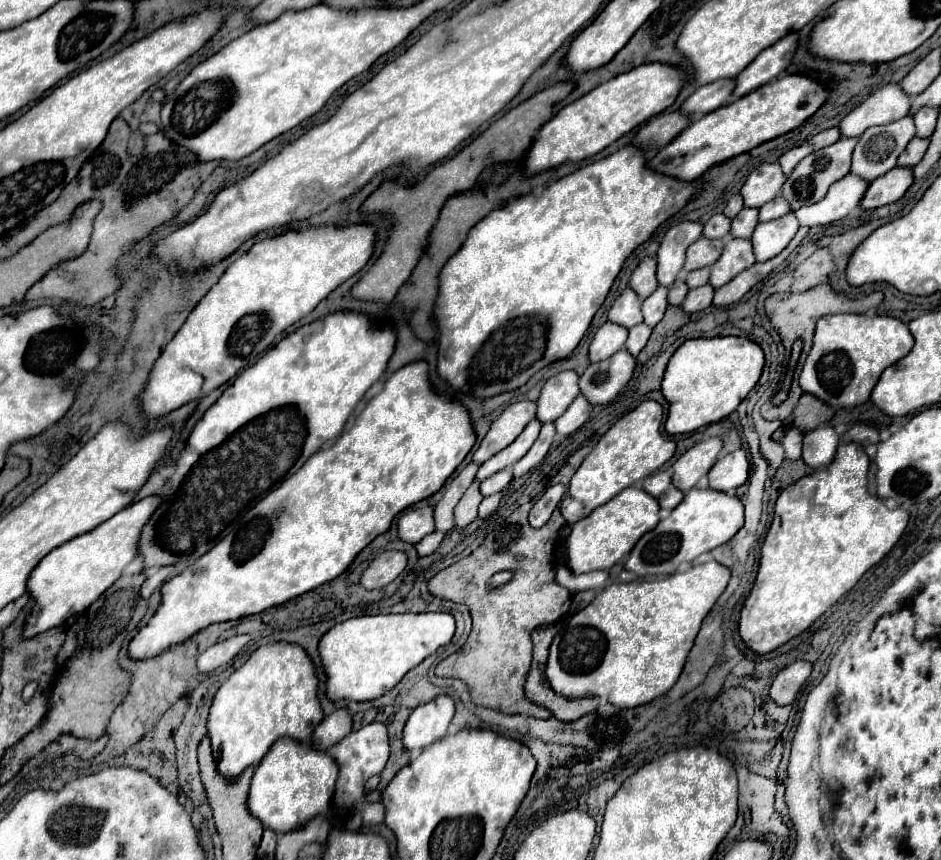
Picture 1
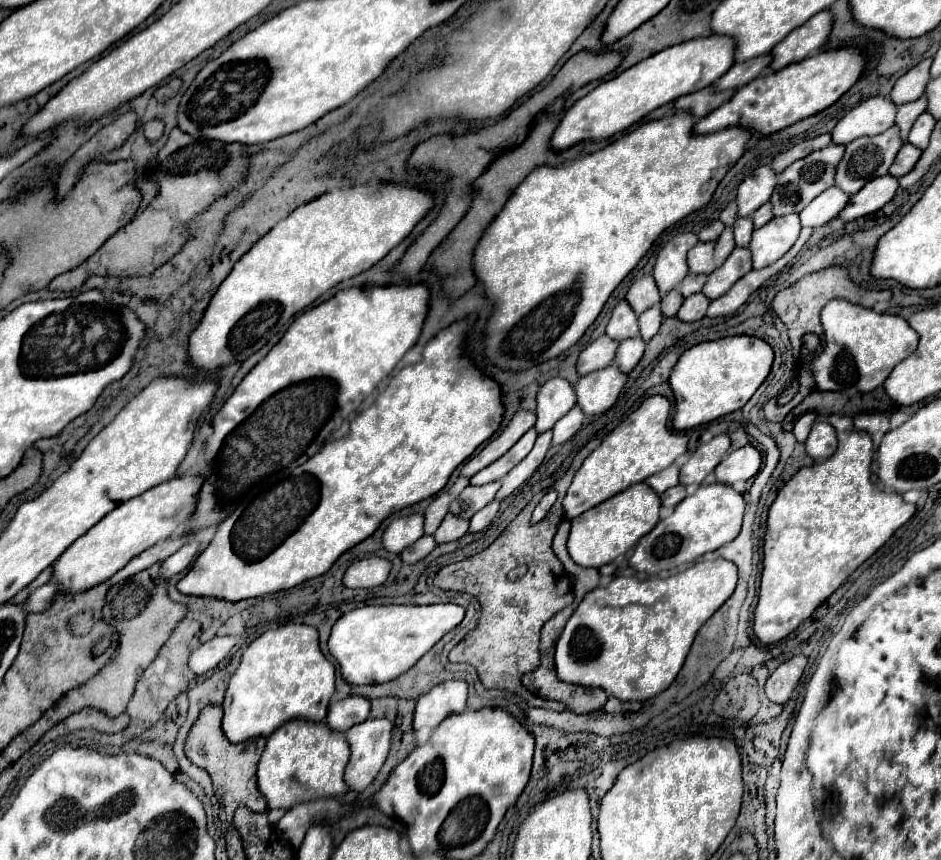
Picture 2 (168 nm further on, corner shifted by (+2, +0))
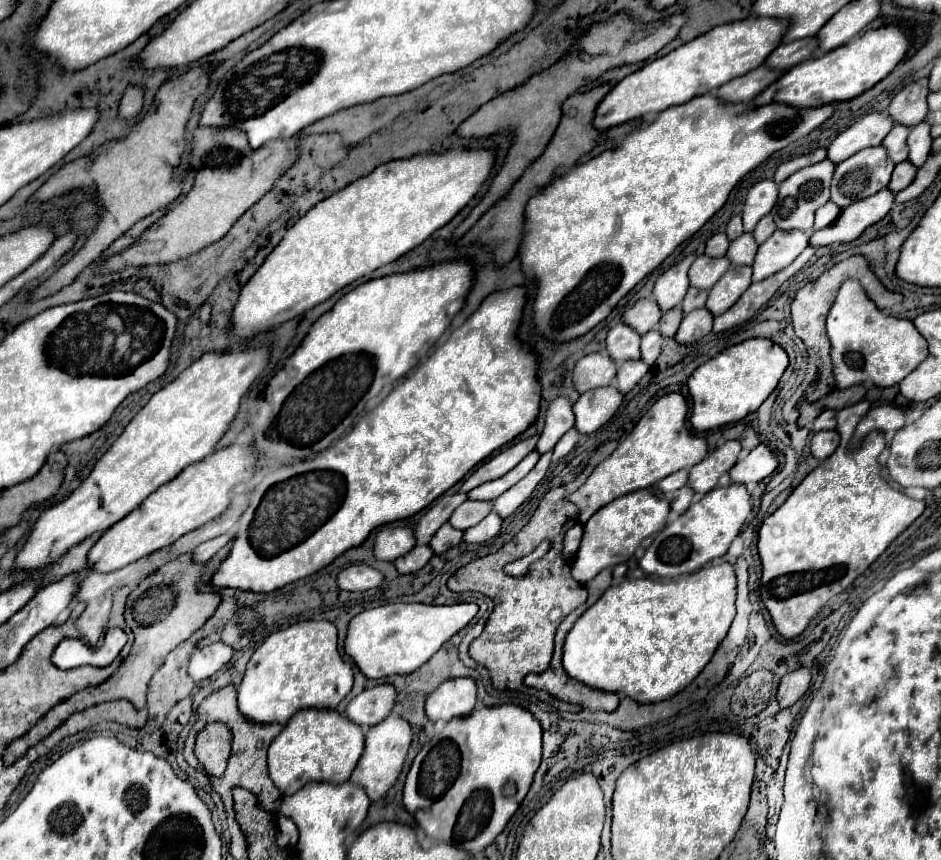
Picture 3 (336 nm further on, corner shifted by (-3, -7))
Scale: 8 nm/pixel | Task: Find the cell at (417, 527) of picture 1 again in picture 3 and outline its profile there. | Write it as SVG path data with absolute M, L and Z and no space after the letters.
M382 527L374 541L374 555L380 561L394 561L414 549L412 527Z

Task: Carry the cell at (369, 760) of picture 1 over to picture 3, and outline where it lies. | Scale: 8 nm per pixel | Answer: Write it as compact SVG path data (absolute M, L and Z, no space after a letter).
M388 715L382 723L370 727L368 733L366 733L364 753L362 753L362 757L360 757L358 765L356 765L356 769L352 771L350 783L360 785L360 787L366 791L366 795L370 797L370 801L376 801L376 799L384 797L386 791L394 785L394 781L396 781L398 775L400 775L400 769L402 769L402 763L404 763L404 759L406 759L410 741L412 741L410 723L406 723L406 721L400 719L400 717Z

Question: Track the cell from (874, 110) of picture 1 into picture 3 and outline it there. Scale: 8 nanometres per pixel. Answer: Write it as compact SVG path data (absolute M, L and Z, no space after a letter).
M872 111L864 115L832 141L828 147L828 159L838 165L866 147L880 145L882 139L890 133L890 127L894 127L894 121L888 113Z

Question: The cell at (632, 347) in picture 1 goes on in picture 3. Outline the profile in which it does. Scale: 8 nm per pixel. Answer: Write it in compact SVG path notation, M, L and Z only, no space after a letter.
M628 359L626 363L620 363L618 365L618 373L616 373L616 389L622 391L622 393L628 393L646 373L648 373L648 365L642 363L642 359Z

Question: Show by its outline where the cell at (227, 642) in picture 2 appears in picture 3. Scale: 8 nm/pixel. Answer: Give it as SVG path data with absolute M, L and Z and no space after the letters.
M222 641L212 643L208 647L202 647L198 651L194 651L194 655L190 657L190 667L188 667L188 675L194 681L202 681L212 677L222 665L226 665L234 655L234 649L230 645L224 645Z

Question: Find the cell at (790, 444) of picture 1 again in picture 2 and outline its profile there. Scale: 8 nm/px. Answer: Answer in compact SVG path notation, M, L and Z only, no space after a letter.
M809 412L809 414L803 414L803 416L795 422L793 434L795 434L797 442L805 442L805 440L807 440L807 436L809 436L809 432L811 432L811 426L813 426L813 422L815 422L817 418L819 418L819 416L817 416L815 412Z

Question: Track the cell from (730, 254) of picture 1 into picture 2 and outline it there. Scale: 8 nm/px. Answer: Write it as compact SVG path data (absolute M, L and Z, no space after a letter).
M735 248L729 260L717 268L717 272L709 274L709 280L703 288L703 294L709 300L723 296L739 278L743 278L751 270L751 252L749 248Z

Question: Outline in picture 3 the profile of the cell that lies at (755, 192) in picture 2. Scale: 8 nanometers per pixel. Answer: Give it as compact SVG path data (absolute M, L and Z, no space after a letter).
M772 179L758 181L756 185L750 187L744 201L744 211L742 211L746 233L752 233L756 223L772 211L776 199L778 199L778 185Z

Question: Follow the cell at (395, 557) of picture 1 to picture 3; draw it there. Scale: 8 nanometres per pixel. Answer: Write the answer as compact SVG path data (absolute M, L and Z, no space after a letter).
M364 563L350 565L338 573L338 587L344 591L368 591L378 587L384 581L384 575L378 569L372 569Z

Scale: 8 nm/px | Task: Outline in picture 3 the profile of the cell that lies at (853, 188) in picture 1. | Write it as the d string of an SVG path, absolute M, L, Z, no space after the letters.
M828 201L826 205L822 205L816 211L816 219L814 219L814 227L812 229L818 231L818 229L828 227L830 223L834 223L834 219L838 219L838 215L840 215L840 207L834 207L834 203Z

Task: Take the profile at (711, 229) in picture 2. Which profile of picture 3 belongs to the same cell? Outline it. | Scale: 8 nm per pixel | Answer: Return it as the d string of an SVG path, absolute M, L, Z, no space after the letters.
M716 233L716 235L712 235L712 237L706 241L706 255L710 255L710 257L726 255L728 245L730 245L730 241L728 241L726 233Z

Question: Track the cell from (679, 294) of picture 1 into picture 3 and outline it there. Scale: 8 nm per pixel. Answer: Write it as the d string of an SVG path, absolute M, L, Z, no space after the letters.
M674 307L674 309L666 311L666 313L662 315L660 323L658 323L658 331L660 331L662 335L666 335L666 337L674 337L676 331L678 331L678 327L680 327L682 315L684 315L684 313L682 313L680 307Z

